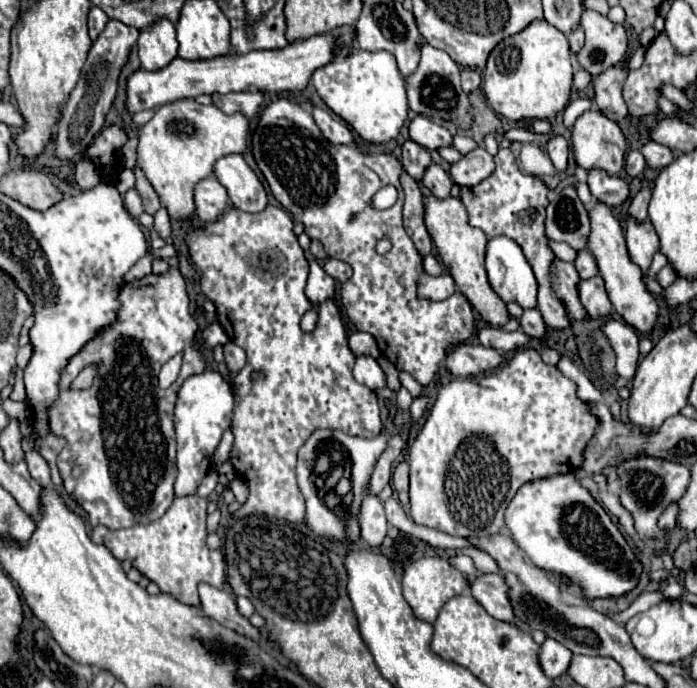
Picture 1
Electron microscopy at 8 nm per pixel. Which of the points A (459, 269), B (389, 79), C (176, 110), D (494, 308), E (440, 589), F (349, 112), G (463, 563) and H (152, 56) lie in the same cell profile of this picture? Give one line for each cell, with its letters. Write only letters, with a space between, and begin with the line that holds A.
A D
B F
C
E
G
H

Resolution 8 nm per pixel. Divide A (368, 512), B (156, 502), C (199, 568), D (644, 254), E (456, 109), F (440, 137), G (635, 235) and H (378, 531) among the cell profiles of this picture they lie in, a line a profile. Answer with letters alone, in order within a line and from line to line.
A H
B
C
D G
E
F

